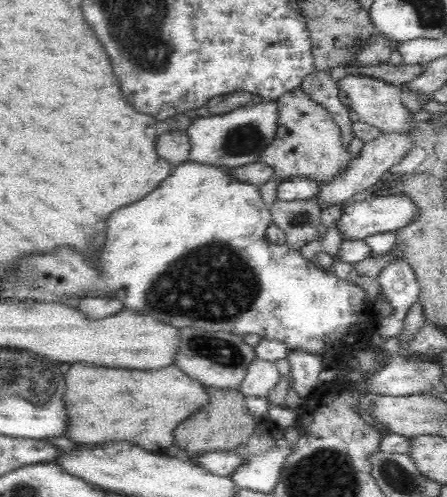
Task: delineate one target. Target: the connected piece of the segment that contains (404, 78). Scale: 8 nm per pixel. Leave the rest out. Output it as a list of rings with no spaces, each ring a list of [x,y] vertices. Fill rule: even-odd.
[[[371,64],[363,66],[345,66],[346,72],[355,76],[368,76],[375,79],[384,80],[389,84],[403,86],[417,78],[426,66],[415,64],[397,64],[397,66],[390,66],[389,64]]]

